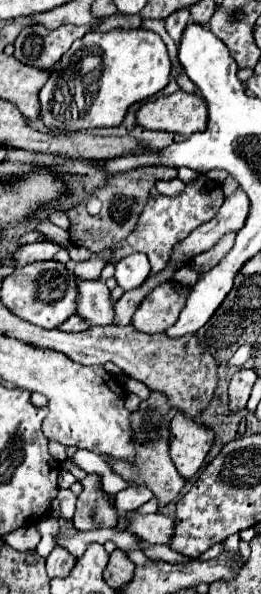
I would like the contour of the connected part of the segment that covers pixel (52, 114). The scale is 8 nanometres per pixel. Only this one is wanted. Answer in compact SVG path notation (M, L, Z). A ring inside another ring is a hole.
M145 28L111 30L105 34L91 30L89 34L83 36L83 40L77 40L69 48L69 52L53 66L47 84L39 92L41 120L47 128L57 130L51 134L71 134L89 128L121 126L129 106L147 100L159 90L163 90L169 82L169 74L171 74L171 60L167 54L167 46L155 32ZM95 52L101 56L101 70L97 78L99 88L93 94L91 98L93 102L89 102L89 108L85 108L85 104L77 104L77 100L73 100L73 80L77 80L75 66L79 66L87 54Z

